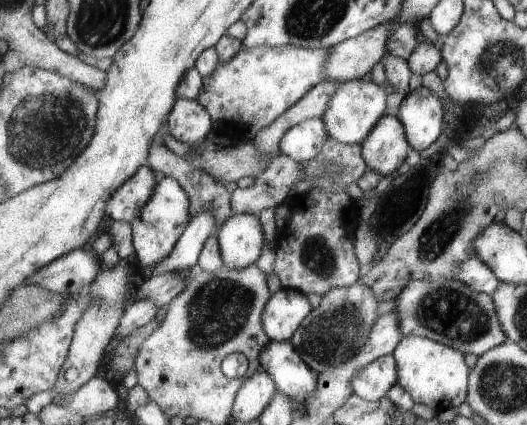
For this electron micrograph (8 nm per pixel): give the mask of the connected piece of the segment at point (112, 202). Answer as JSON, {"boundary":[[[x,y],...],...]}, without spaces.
{"boundary":[[[147,164],[143,165],[107,201],[106,214],[115,221],[131,222],[143,213],[156,185],[156,174]]]}

